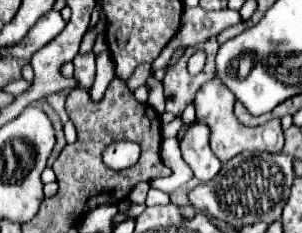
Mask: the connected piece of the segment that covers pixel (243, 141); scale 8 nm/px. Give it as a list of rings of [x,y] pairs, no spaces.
[[[213,78],[209,82],[205,82],[199,92],[195,94],[195,120],[199,124],[205,124],[211,132],[211,150],[215,156],[219,156],[221,162],[227,162],[231,160],[233,156],[241,154],[243,150],[251,150],[251,152],[259,152],[259,150],[265,150],[265,152],[281,152],[283,150],[283,132],[281,132],[281,124],[279,120],[269,120],[257,128],[249,128],[249,126],[243,126],[235,114],[233,114],[233,104],[235,104],[235,96],[231,94],[231,90],[219,80],[219,78]]]

